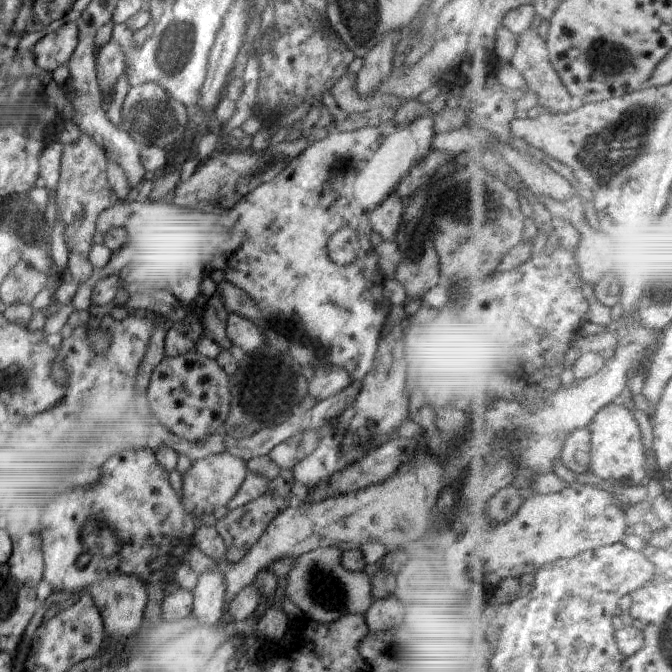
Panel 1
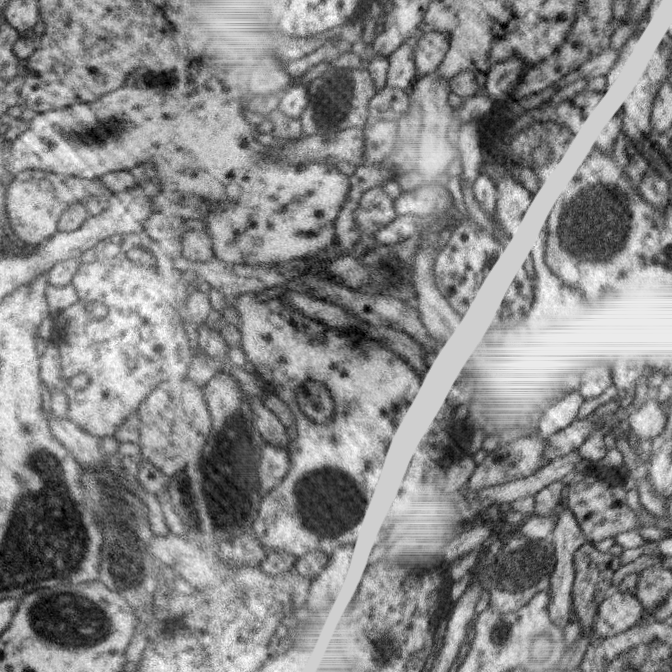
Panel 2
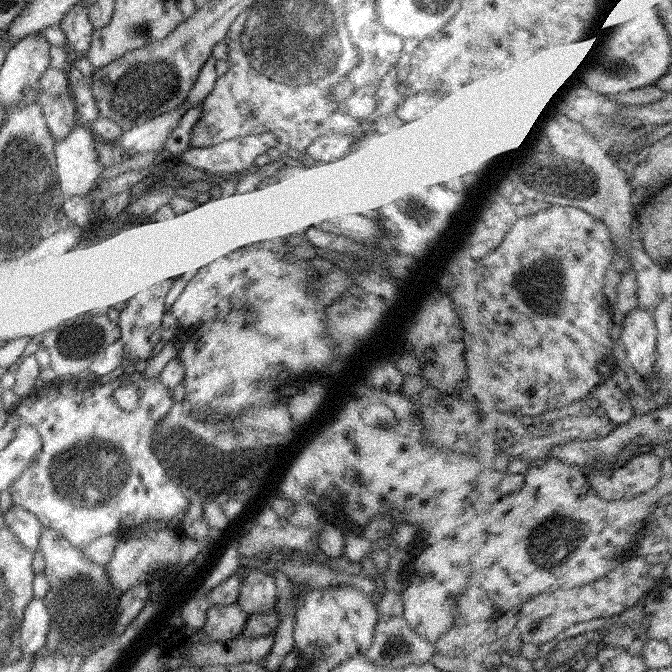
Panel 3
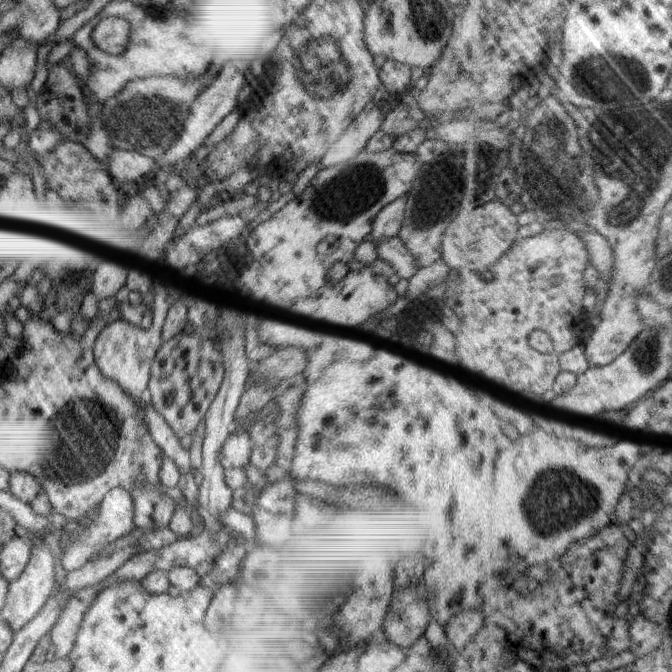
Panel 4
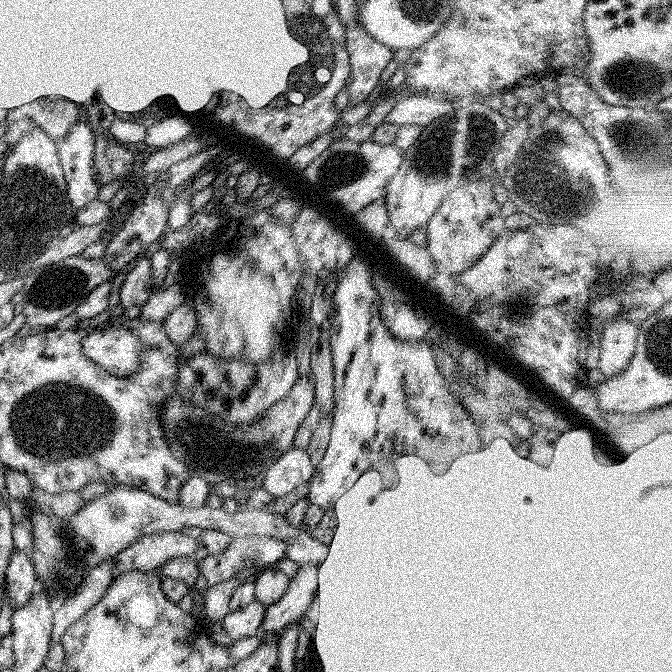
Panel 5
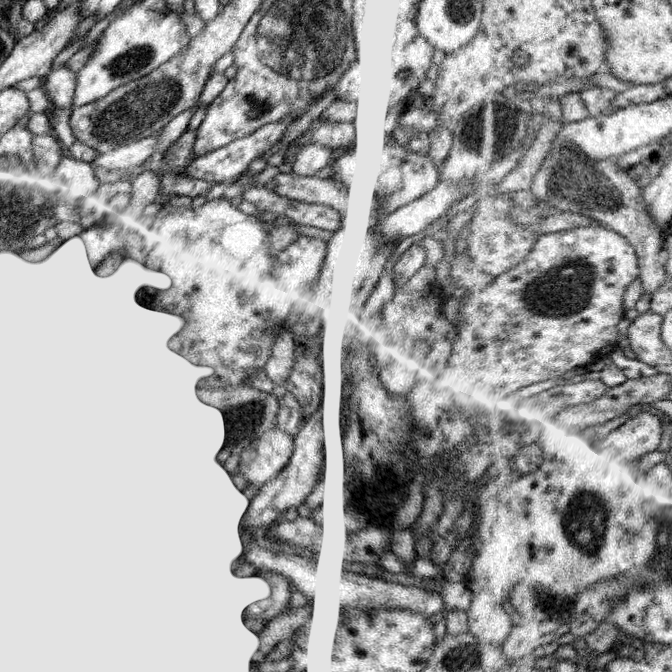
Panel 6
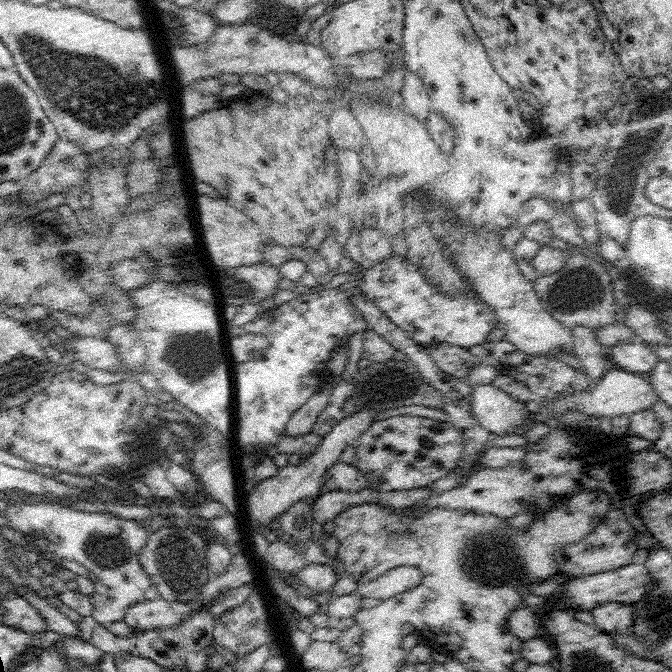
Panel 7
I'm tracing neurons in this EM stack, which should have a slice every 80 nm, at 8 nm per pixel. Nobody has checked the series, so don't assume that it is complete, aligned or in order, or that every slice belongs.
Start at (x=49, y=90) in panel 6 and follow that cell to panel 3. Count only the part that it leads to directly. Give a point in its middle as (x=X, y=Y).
(x=77, y=27)

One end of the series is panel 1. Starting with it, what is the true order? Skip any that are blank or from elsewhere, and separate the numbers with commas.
1, 7, 2, 4, 5, 3, 6

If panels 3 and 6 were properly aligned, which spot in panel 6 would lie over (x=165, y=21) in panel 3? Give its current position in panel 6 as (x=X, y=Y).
(x=166, y=45)

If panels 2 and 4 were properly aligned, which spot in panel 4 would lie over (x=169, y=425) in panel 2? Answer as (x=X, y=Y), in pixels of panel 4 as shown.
(x=478, y=237)

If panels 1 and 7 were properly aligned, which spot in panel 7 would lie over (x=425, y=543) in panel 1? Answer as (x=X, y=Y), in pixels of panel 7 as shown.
(x=506, y=209)

